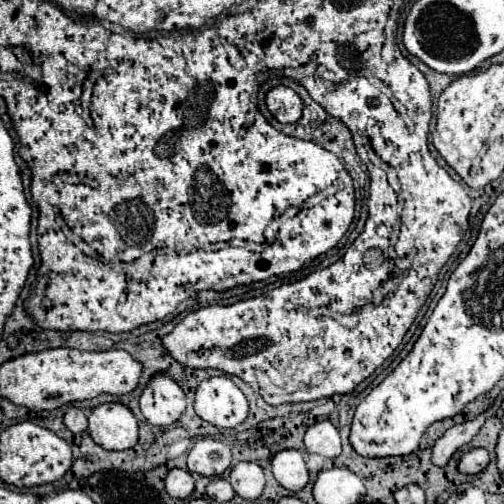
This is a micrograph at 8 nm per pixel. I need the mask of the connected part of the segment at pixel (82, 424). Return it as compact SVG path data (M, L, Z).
M69 407L65 417L63 417L63 423L69 431L73 433L81 433L87 429L87 415L83 409L77 409L77 407Z

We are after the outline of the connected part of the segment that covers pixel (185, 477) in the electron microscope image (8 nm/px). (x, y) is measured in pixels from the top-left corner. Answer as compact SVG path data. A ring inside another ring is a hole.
M171 469L165 477L165 489L175 499L187 499L195 489L191 473L185 469Z

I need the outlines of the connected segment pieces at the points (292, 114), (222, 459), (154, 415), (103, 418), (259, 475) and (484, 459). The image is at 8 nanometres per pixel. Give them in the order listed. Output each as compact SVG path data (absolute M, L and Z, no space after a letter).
M285 85L273 87L267 93L265 103L267 103L267 109L271 111L271 115L279 123L295 123L301 119L303 101L291 87L285 87Z
M201 439L187 455L187 467L191 473L207 477L221 475L231 465L231 451L225 443L215 439Z
M153 375L139 397L141 413L151 425L171 425L185 411L185 393L171 375Z
M103 403L89 413L91 439L111 451L123 451L137 443L137 419L121 403Z
M237 463L231 469L229 483L233 491L243 499L257 499L263 493L265 487L265 475L263 469L257 463Z
M471 449L471 451L461 453L457 469L459 469L461 473L469 475L469 473L479 473L479 471L483 471L487 465L489 465L489 453L487 453L485 449Z

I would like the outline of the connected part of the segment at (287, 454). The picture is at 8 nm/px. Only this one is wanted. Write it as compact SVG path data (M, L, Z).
M297 449L279 451L271 461L271 469L273 469L273 477L287 491L293 491L293 493L301 491L309 481L309 473L307 473L307 467L305 467L303 453L297 451Z

